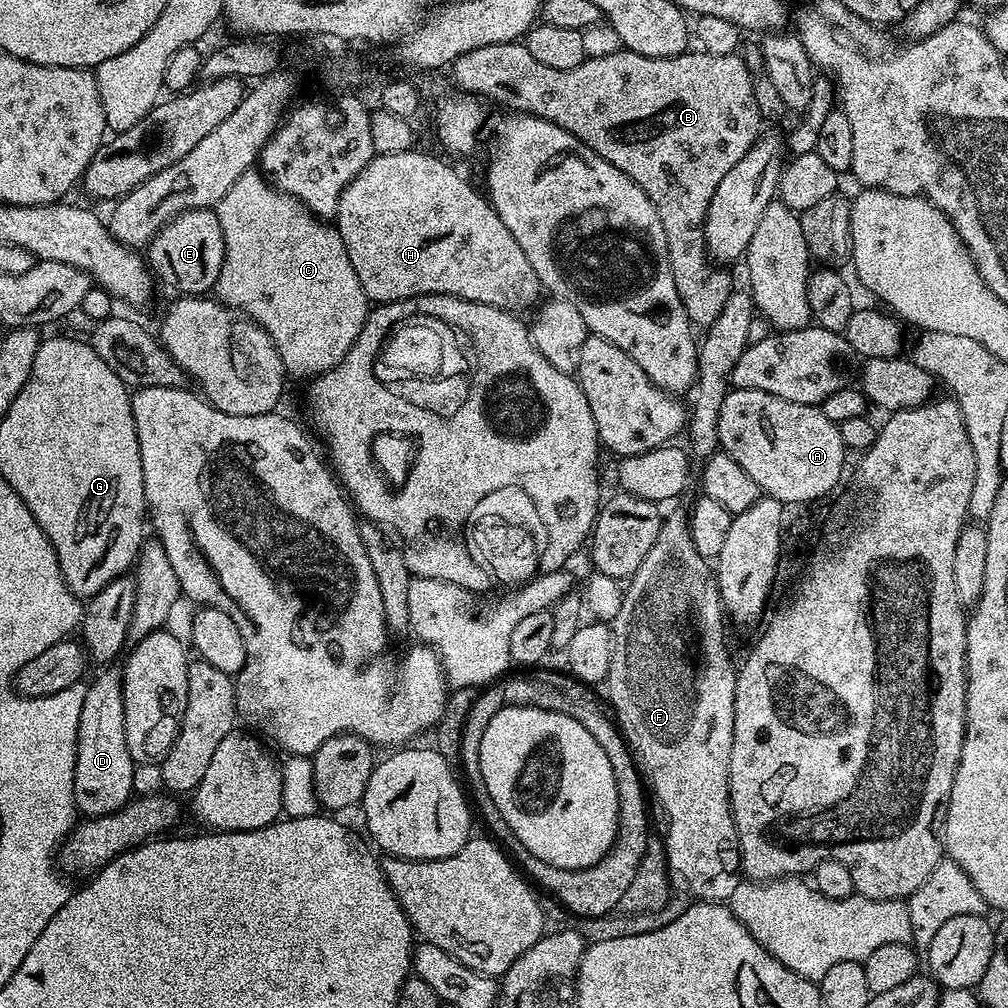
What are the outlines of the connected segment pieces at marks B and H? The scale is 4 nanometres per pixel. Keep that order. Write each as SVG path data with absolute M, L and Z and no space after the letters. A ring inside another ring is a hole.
M513 42L511 44L482 46L478 50L464 52L457 60L452 61L450 71L452 71L453 82L457 84L453 85L461 93L483 98L488 102L493 100L494 103L501 104L504 110L527 112L529 116L537 116L543 120L554 122L558 126L562 126L570 134L577 136L580 143L597 152L602 159L610 162L610 166L622 170L622 174L626 174L631 178L644 191L646 198L650 198L652 205L660 212L662 226L666 230L666 238L668 239L668 257L674 274L674 286L678 286L678 294L682 298L682 306L686 310L689 320L692 321L693 325L700 326L701 324L701 326L707 326L714 322L714 318L718 318L718 314L722 314L722 306L726 306L726 300L730 298L730 294L734 290L734 284L732 284L730 273L723 272L720 269L723 267L714 266L709 257L708 249L704 247L704 219L708 213L710 198L714 198L714 190L718 190L718 182L722 182L722 178L726 178L726 173L736 165L738 158L742 158L742 154L749 152L762 136L762 132L760 132L762 117L758 110L758 98L755 97L756 80L754 79L753 69L749 68L743 55L715 56L703 50L689 50L683 52L681 56L672 57L671 60L663 60L662 58L643 56L637 52L621 50L614 54L586 58L581 64L574 66L574 70L553 70L550 66L542 66L542 62L537 62L530 55L530 50L526 50L526 46L522 42Z
M416 151L373 156L348 183L338 202L334 227L350 254L350 262L354 262L358 282L362 282L369 301L379 306L415 296L457 296L475 304L505 308L507 312L535 305L542 293L538 274L534 274L534 266L530 266L522 246L514 242L514 234L498 218L487 195L479 196L475 186L446 161Z

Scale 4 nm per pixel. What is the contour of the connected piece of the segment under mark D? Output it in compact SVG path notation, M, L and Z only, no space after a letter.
M110 669L87 685L79 715L74 790L79 815L84 818L116 812L134 796L132 782L136 765L126 747L123 675L117 669Z

